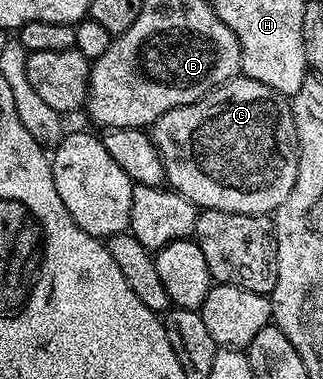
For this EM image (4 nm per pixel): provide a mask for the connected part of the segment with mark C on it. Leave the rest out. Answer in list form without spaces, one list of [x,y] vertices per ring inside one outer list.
[[[236,77],[229,82],[223,83],[220,87],[214,87],[205,97],[201,97],[195,103],[181,105],[177,109],[169,109],[149,128],[151,140],[159,151],[163,162],[163,177],[166,186],[172,191],[181,193],[194,203],[196,208],[204,211],[224,211],[225,213],[241,213],[242,215],[265,215],[270,216],[285,201],[289,195],[289,189],[293,189],[293,181],[297,179],[297,165],[299,164],[299,153],[295,142],[295,128],[291,126],[291,105],[284,96],[277,94],[269,85],[261,85],[261,81],[253,81],[246,77]]]

